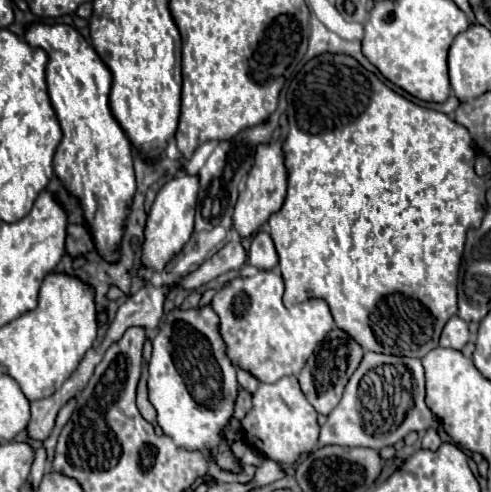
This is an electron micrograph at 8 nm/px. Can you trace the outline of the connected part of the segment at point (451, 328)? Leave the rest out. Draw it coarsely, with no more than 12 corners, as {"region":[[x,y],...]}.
{"region":[[453,316],[441,334],[441,346],[461,350],[469,342],[467,322]]}

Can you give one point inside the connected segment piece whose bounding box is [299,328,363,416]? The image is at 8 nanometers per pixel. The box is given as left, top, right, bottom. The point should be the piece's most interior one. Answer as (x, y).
(324, 377)

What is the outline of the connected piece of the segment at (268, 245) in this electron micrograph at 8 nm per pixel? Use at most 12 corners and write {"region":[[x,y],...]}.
{"region":[[267,232],[251,240],[249,262],[259,270],[277,268],[277,252]]}

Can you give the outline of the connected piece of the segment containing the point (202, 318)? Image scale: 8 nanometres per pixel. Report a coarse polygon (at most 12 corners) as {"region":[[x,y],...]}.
{"region":[[211,306],[163,316],[149,402],[179,448],[239,474],[239,394]]}

